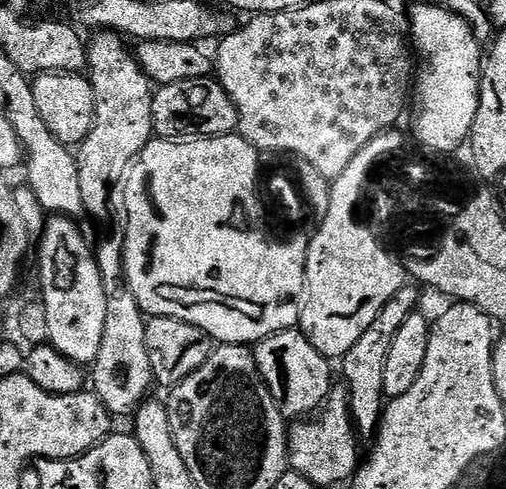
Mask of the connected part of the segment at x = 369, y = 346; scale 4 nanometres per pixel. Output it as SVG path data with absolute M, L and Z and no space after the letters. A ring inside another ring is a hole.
M414 284L402 286L400 292L396 292L396 296L392 296L392 300L384 304L384 308L380 308L376 320L368 324L364 336L360 336L360 340L356 340L356 344L352 344L352 348L348 348L348 352L340 359L342 374L346 377L344 385L350 395L350 414L359 435L373 435L382 420L384 364L388 364L388 352L392 349L396 332L400 332L404 320L408 320L408 316L412 316L419 309L417 289L419 290L419 287Z

